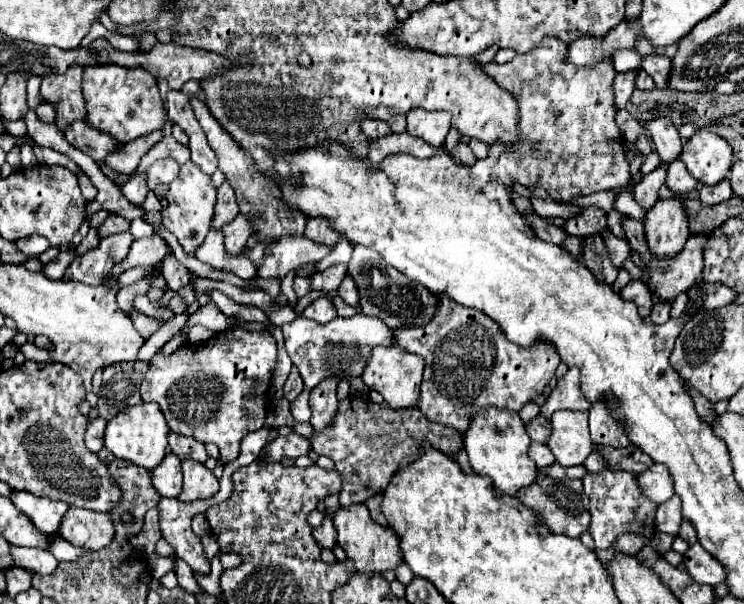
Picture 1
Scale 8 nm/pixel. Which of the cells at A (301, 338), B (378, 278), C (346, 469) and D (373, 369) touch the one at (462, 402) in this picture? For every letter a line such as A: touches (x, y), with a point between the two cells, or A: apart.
A: touches (394, 336)
B: touches (421, 325)
C: touches (437, 422)
D: touches (422, 369)

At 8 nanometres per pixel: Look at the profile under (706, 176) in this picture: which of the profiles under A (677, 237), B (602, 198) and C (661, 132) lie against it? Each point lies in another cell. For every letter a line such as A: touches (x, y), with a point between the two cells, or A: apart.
A: apart
B: apart
C: touches (681, 150)

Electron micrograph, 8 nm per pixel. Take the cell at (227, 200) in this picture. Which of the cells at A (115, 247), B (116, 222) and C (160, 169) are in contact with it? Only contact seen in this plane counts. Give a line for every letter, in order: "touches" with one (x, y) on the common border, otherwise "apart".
A: apart
B: apart
C: apart

